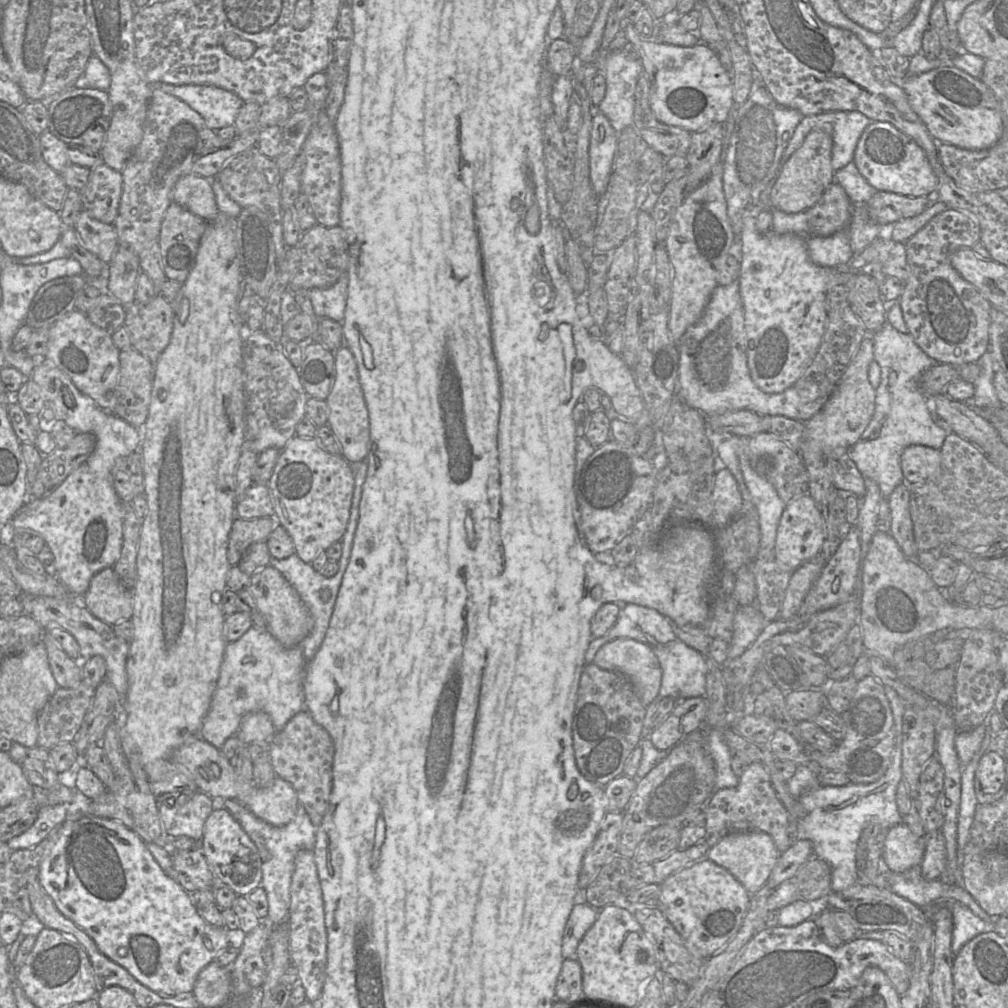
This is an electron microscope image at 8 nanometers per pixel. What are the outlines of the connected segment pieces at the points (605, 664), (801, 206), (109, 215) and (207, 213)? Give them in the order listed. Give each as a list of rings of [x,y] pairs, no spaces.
[[[617,638],[604,644],[594,657],[595,665],[626,676],[647,707],[659,694],[662,671],[659,660],[646,644]]]
[[[829,123],[812,130],[787,160],[770,193],[770,200],[775,208],[787,213],[806,211],[820,199],[826,188],[834,181],[831,164],[832,131],[833,127]]]
[[[104,162],[89,169],[86,185],[78,190],[82,209],[100,222],[113,224],[122,195],[122,173],[113,170]]]
[[[199,175],[181,176],[173,187],[171,199],[207,222],[219,214],[211,179]]]

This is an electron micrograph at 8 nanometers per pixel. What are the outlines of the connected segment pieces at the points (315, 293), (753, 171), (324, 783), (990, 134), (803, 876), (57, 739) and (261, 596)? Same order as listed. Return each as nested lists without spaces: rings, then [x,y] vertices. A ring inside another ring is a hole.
[[[342,276],[327,288],[314,288],[309,297],[318,318],[329,318],[342,323],[347,304],[348,277]]]
[[[760,79],[752,83],[752,90],[746,101],[739,107],[726,151],[723,170],[723,191],[727,205],[727,215],[736,237],[743,228],[745,215],[759,203],[760,195],[775,175],[782,154],[792,137],[795,128],[804,116],[793,108],[778,104]]]
[[[306,710],[295,714],[269,742],[269,762],[276,776],[293,786],[299,804],[304,807],[315,827],[320,825],[329,807],[333,758],[331,736]]]
[[[939,66],[918,75],[909,74],[900,85],[911,109],[937,142],[982,150],[990,148],[1001,138],[1004,124],[999,103],[992,90],[979,78],[955,66]]]
[[[811,857],[797,870],[791,881],[797,887],[799,899],[815,901],[831,893],[831,867],[817,857]]]
[[[84,682],[75,688],[58,687],[38,714],[37,746],[51,749],[59,743],[72,742],[95,691]]]
[[[271,565],[250,576],[247,588],[253,595],[257,609],[266,620],[266,629],[285,647],[298,645],[313,628],[313,618],[298,593],[284,576]]]

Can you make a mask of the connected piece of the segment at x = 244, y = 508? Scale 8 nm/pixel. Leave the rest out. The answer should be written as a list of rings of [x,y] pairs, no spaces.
[[[253,483],[235,504],[235,516],[242,519],[274,517],[272,495],[267,483]]]

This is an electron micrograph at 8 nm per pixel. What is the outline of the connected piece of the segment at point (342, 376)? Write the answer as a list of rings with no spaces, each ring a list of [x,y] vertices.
[[[345,344],[334,352],[334,357],[335,377],[326,399],[328,405],[327,425],[337,437],[342,448],[342,456],[347,462],[361,462],[366,459],[370,450],[370,423],[357,363]]]

